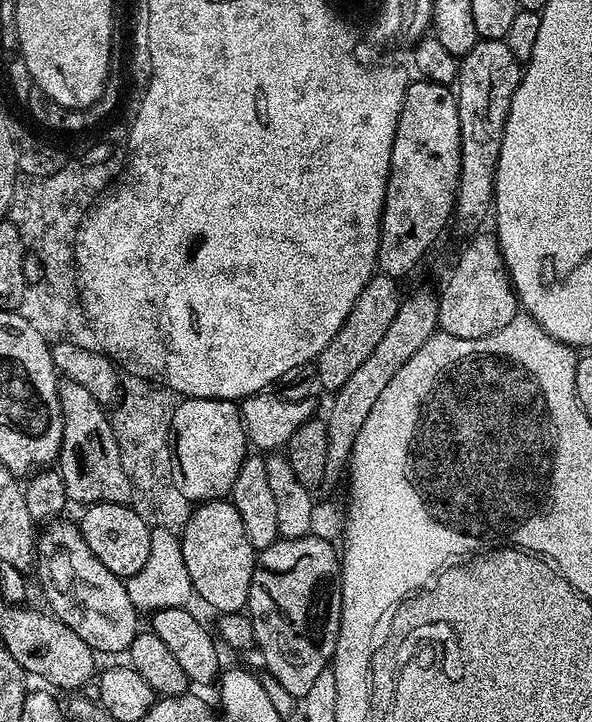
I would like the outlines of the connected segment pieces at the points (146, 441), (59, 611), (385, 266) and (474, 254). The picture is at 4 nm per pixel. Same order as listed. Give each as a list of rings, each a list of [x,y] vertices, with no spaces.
[[[138,376],[134,380],[134,396],[119,400],[110,419],[116,440],[123,446],[124,468],[132,479],[132,487],[148,499],[151,523],[180,534],[190,522],[194,504],[178,490],[172,477],[172,419],[177,403],[178,397],[171,389]]]
[[[53,519],[45,527],[49,528],[45,532],[43,529],[36,538],[34,572],[40,575],[40,584],[48,599],[47,607],[97,653],[127,653],[138,631],[138,613],[130,602],[128,585],[94,558],[94,550],[86,546],[79,523],[72,521],[71,524],[64,519]]]
[[[413,79],[406,90],[394,134],[384,213],[380,219],[376,263],[383,275],[401,278],[419,266],[420,259],[453,219],[459,185],[460,127],[455,91],[436,81]]]
[[[477,234],[467,241],[460,252],[448,281],[444,284],[444,293],[439,293],[440,319],[439,331],[454,338],[482,338],[502,330],[518,315],[516,292],[512,289],[512,280],[504,265],[500,253],[500,243],[495,235]]]

